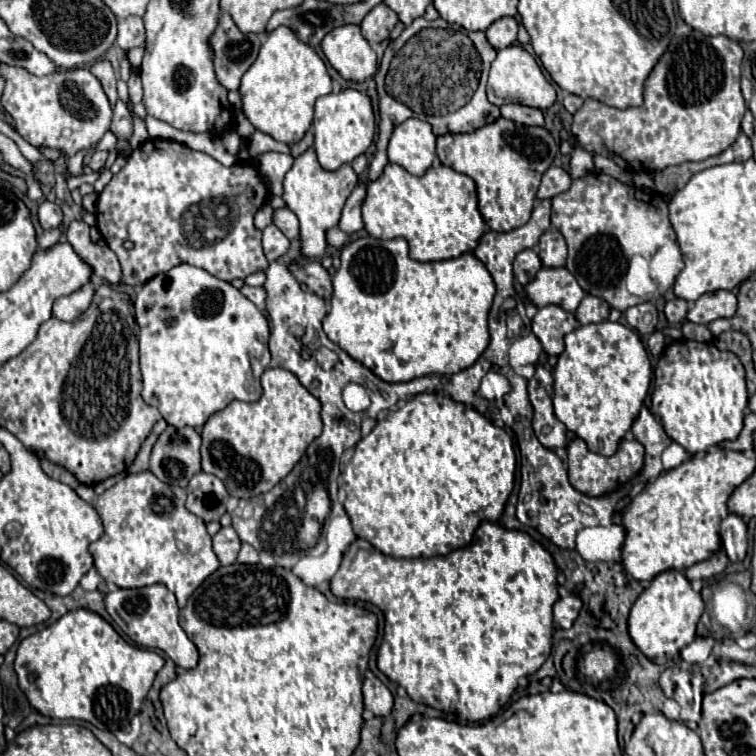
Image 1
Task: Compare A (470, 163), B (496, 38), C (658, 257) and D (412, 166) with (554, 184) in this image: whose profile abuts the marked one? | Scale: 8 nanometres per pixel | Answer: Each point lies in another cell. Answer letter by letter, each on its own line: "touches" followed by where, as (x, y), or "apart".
A: touches (541, 178)
B: apart
C: touches (562, 192)
D: apart

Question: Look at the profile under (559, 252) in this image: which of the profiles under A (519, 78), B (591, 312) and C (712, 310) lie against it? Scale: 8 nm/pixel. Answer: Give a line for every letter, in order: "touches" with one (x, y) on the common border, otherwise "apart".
A: apart
B: apart
C: apart

